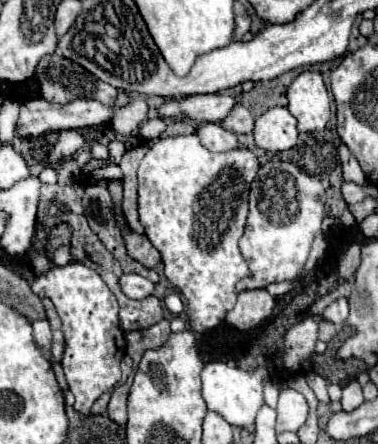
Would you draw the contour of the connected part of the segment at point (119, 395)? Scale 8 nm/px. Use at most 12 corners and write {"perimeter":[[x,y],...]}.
{"perimeter":[[126,383],[114,387],[108,417],[126,425],[126,399],[130,391]]}

